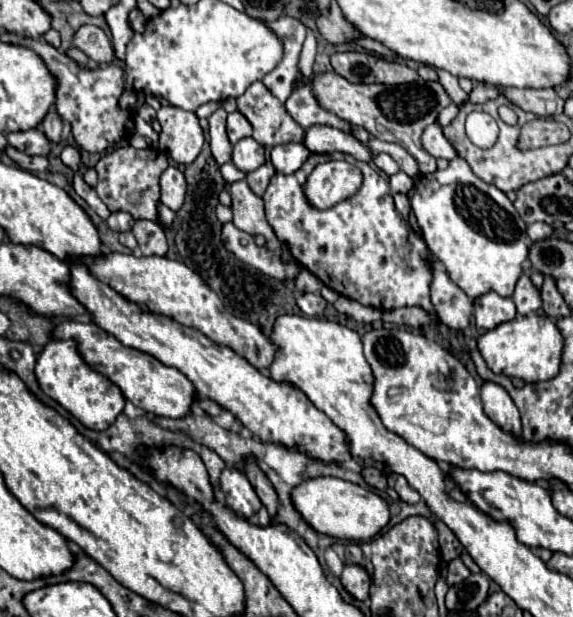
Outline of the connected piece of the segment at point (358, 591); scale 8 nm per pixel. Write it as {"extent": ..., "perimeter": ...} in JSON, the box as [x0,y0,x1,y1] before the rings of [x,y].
{"extent":[340,565,370,601],"perimeter":[[[344,565],[344,571],[340,575],[344,589],[354,595],[356,599],[364,601],[370,597],[370,575],[360,565]]]}

